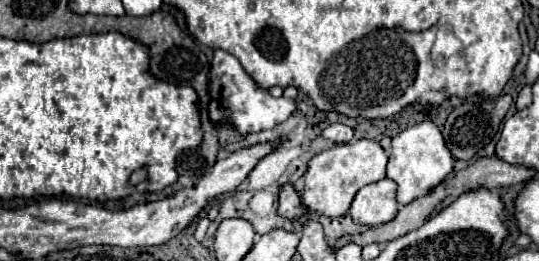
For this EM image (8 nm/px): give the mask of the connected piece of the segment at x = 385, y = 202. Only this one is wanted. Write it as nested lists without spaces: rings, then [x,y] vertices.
[[[389,179],[361,187],[349,209],[353,221],[367,227],[377,227],[381,223],[393,221],[399,211],[395,191],[397,183]]]

